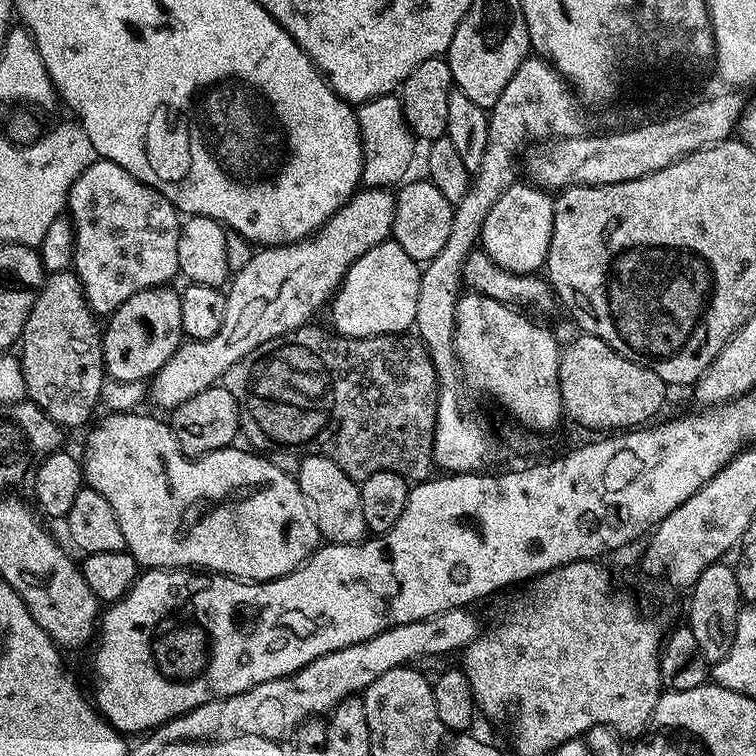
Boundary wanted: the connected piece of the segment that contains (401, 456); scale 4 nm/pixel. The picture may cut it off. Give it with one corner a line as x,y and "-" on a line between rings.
312,327
296,328
294,331
286,333
285,336
279,336
262,346
258,346
258,350
246,354
246,358
234,362
234,366
230,366
230,370
224,373
222,386
226,390
230,390
230,394
234,394
240,407
240,426
243,439
248,439
253,444
249,445
256,450
275,450
277,448
319,450
323,455
329,456
338,466
342,466
345,474
357,482
363,482
366,478
370,478
370,474
378,474
379,472
393,472
403,476
409,482
429,479
434,472
432,455
434,454
440,383
436,377
436,367
423,340
415,334
367,336
361,340
351,340
350,337
339,335
327,327
325,327
326,329

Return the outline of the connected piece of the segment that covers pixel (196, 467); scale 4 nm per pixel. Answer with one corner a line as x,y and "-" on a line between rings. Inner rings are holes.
116,412
113,416
108,416
92,433
88,436
88,441
84,444
84,456
82,455
82,467
87,487
98,490
106,502
110,502
114,515
118,518
118,526
122,526
122,538
124,547
131,552
137,565
145,569
150,568
171,568
173,570
207,570
212,574
221,576
235,576
237,580
273,580
279,576
285,576
295,570
299,564
304,563
317,548
321,547
322,537
318,526
312,517
310,506
302,494
302,490
296,484
293,477
282,474
278,466
274,466
263,455
255,451
247,450
243,452
237,446
219,448
213,452
206,453
205,456
186,456
184,451
178,446
174,438
171,427
160,420
155,420
152,416
139,416
136,412

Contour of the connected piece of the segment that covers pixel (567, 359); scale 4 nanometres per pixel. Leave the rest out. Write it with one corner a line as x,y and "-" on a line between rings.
576,334
568,345
563,345
558,366
558,386
563,415
596,432
592,434
616,434
655,421
670,392
669,384
662,382
654,370
646,370
646,366
630,362
630,358
622,358
622,354
602,342
602,338
587,334

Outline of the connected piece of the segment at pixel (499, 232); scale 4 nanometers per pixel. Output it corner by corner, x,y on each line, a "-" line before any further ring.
531,182
512,184
510,190
494,202
490,214
486,214
480,235
482,251
507,272
539,273
548,262
555,205
551,191
538,188

